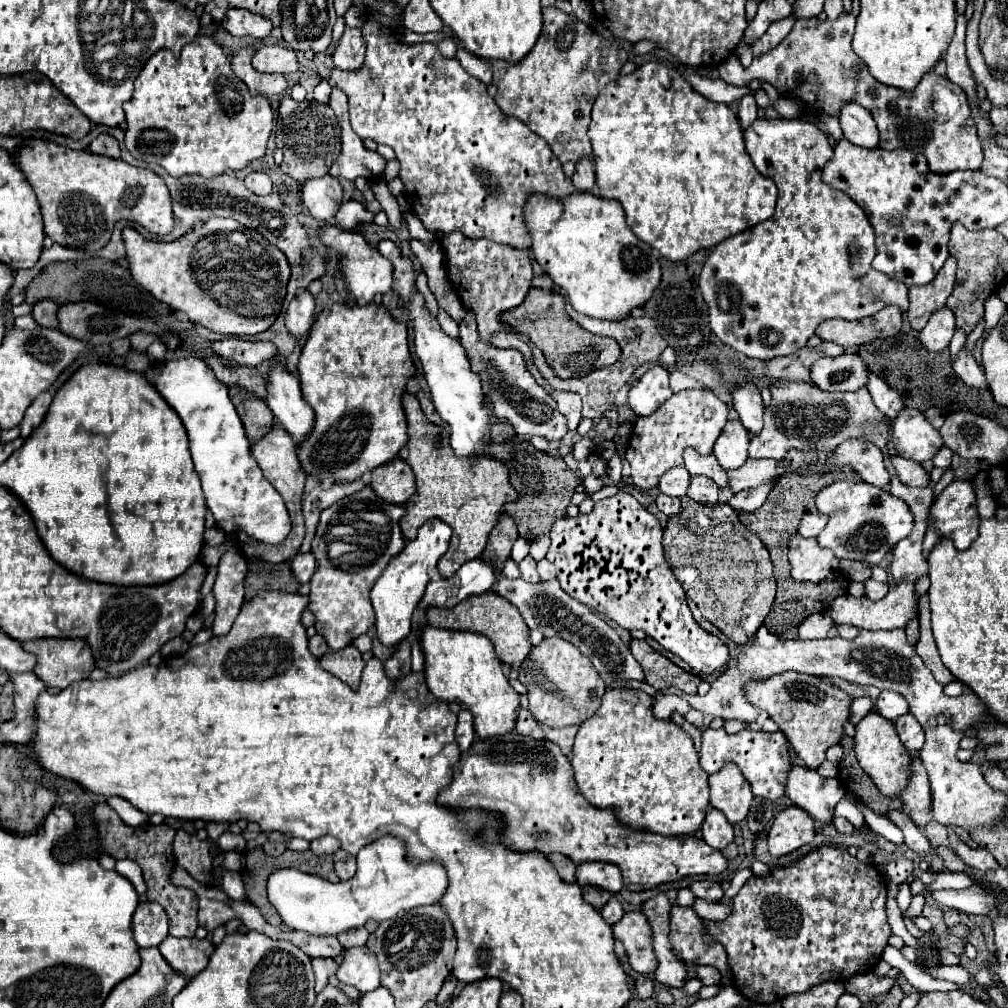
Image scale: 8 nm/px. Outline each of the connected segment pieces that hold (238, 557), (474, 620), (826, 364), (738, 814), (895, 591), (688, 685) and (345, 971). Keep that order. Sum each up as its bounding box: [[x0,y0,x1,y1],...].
[[212,546,246,636],[426,590,532,668],[812,352,870,390],[710,762,754,824],[828,582,918,630],[630,640,702,694],[336,948,380,994]]

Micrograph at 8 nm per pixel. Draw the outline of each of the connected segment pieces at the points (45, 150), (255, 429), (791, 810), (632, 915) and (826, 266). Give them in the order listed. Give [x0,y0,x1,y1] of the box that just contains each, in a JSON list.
[[18,140,174,250],[228,386,274,444],[768,806,816,856],[612,912,656,974],[698,118,906,360]]

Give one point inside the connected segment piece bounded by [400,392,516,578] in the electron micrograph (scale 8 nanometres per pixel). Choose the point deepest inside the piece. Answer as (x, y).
(468, 496)

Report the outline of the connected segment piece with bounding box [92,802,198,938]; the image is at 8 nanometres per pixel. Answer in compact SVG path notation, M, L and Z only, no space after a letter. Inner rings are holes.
M94 804L92 808L92 820L96 824L98 830L98 842L104 854L110 854L114 860L134 860L144 874L144 882L148 886L146 896L150 902L158 902L170 920L170 936L194 936L198 922L196 922L196 914L198 914L198 898L192 890L180 888L170 884L170 872L176 868L176 860L172 854L172 842L174 842L174 834L176 830L168 824L146 824L146 826L128 826L124 824L118 814L108 806L108 804Z

